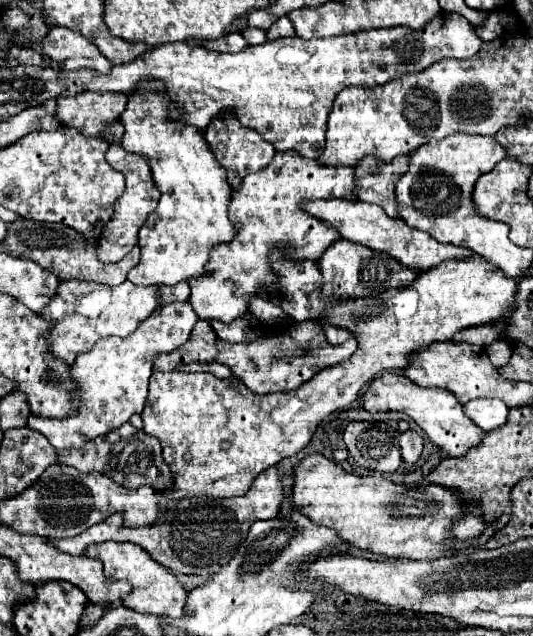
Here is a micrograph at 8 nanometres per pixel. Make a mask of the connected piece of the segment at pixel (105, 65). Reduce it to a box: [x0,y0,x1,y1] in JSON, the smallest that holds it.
[35,27,113,75]

